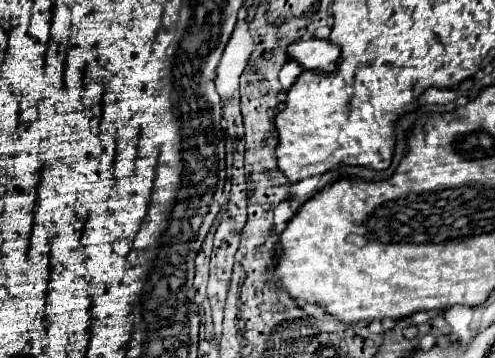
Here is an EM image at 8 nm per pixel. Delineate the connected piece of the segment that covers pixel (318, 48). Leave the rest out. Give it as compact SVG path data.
M322 39L294 41L288 45L288 57L304 69L334 71L338 67L340 49L338 45L332 45L330 41L322 41Z

